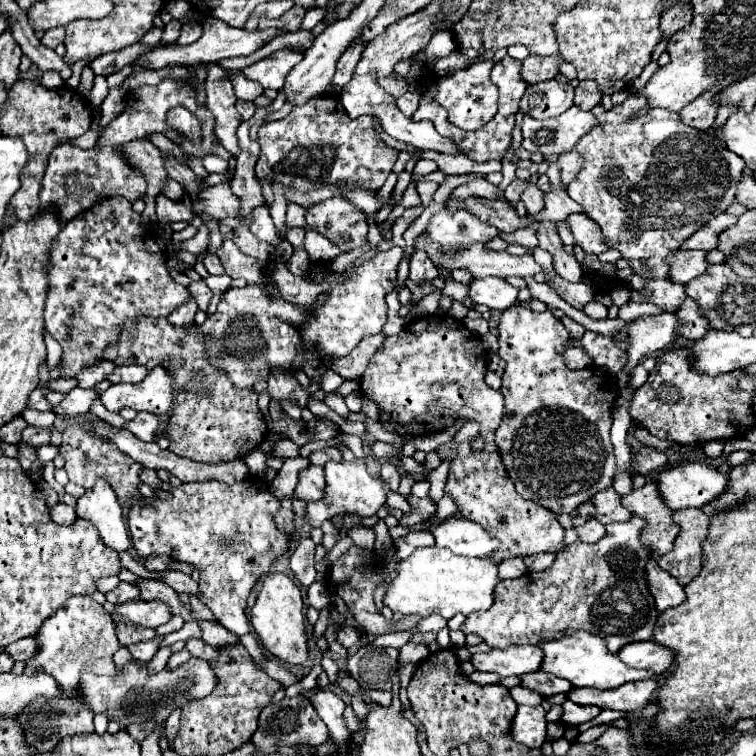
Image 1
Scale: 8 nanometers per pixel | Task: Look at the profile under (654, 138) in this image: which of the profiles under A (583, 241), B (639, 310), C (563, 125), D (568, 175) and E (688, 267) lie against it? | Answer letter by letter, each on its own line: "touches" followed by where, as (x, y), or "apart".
A: touches (599, 227)
B: touches (657, 305)
C: touches (587, 132)
D: touches (581, 166)
E: touches (668, 269)

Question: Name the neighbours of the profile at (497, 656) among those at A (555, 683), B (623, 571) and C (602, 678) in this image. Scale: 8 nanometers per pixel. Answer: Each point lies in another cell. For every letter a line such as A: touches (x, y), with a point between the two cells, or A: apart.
A: touches (531, 672)
B: touches (516, 643)
C: touches (543, 655)

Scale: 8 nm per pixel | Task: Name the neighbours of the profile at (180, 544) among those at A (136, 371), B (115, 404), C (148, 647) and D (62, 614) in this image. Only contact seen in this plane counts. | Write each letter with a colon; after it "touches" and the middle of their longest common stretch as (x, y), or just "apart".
A: apart
B: apart
C: apart
D: apart

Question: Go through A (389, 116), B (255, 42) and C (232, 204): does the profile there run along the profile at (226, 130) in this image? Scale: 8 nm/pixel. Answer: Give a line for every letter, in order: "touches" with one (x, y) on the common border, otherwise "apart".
A: apart
B: touches (204, 62)
C: apart

